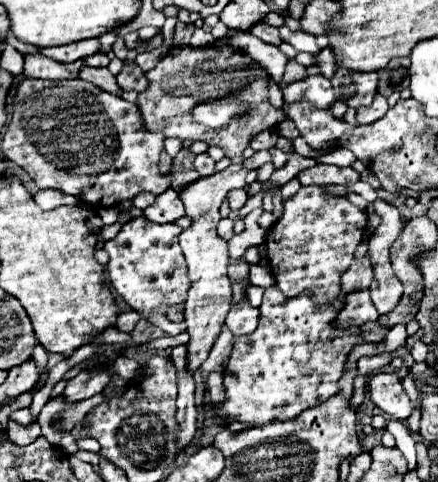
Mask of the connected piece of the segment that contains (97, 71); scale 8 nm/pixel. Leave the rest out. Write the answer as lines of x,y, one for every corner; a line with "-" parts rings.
83,66
81,68
81,80
87,80
95,86
101,86
101,90
109,90
111,94
119,96
119,86
115,76
107,70
107,68
91,68
91,66

